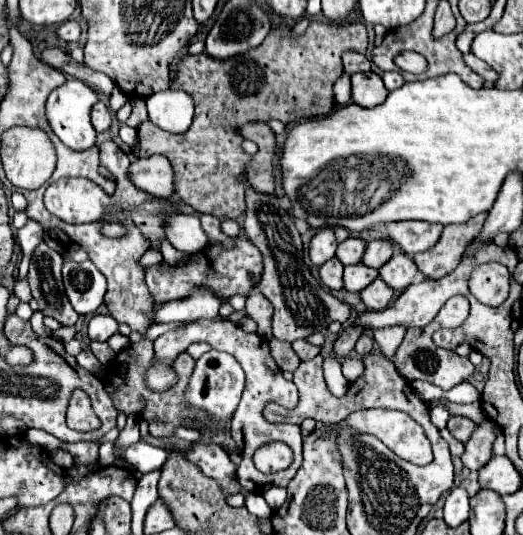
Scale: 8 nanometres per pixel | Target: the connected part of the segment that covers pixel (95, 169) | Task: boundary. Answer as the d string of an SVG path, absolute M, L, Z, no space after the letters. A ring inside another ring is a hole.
M53 137L51 141L53 141L53 147L57 151L57 167L53 171L53 177L49 179L49 185L59 181L59 179L65 179L65 177L87 177L109 195L114 193L115 183L99 173L97 145L93 145L93 149L89 149L89 151L85 149L85 151L77 153L73 149L67 149L61 141L57 141L57 137Z

